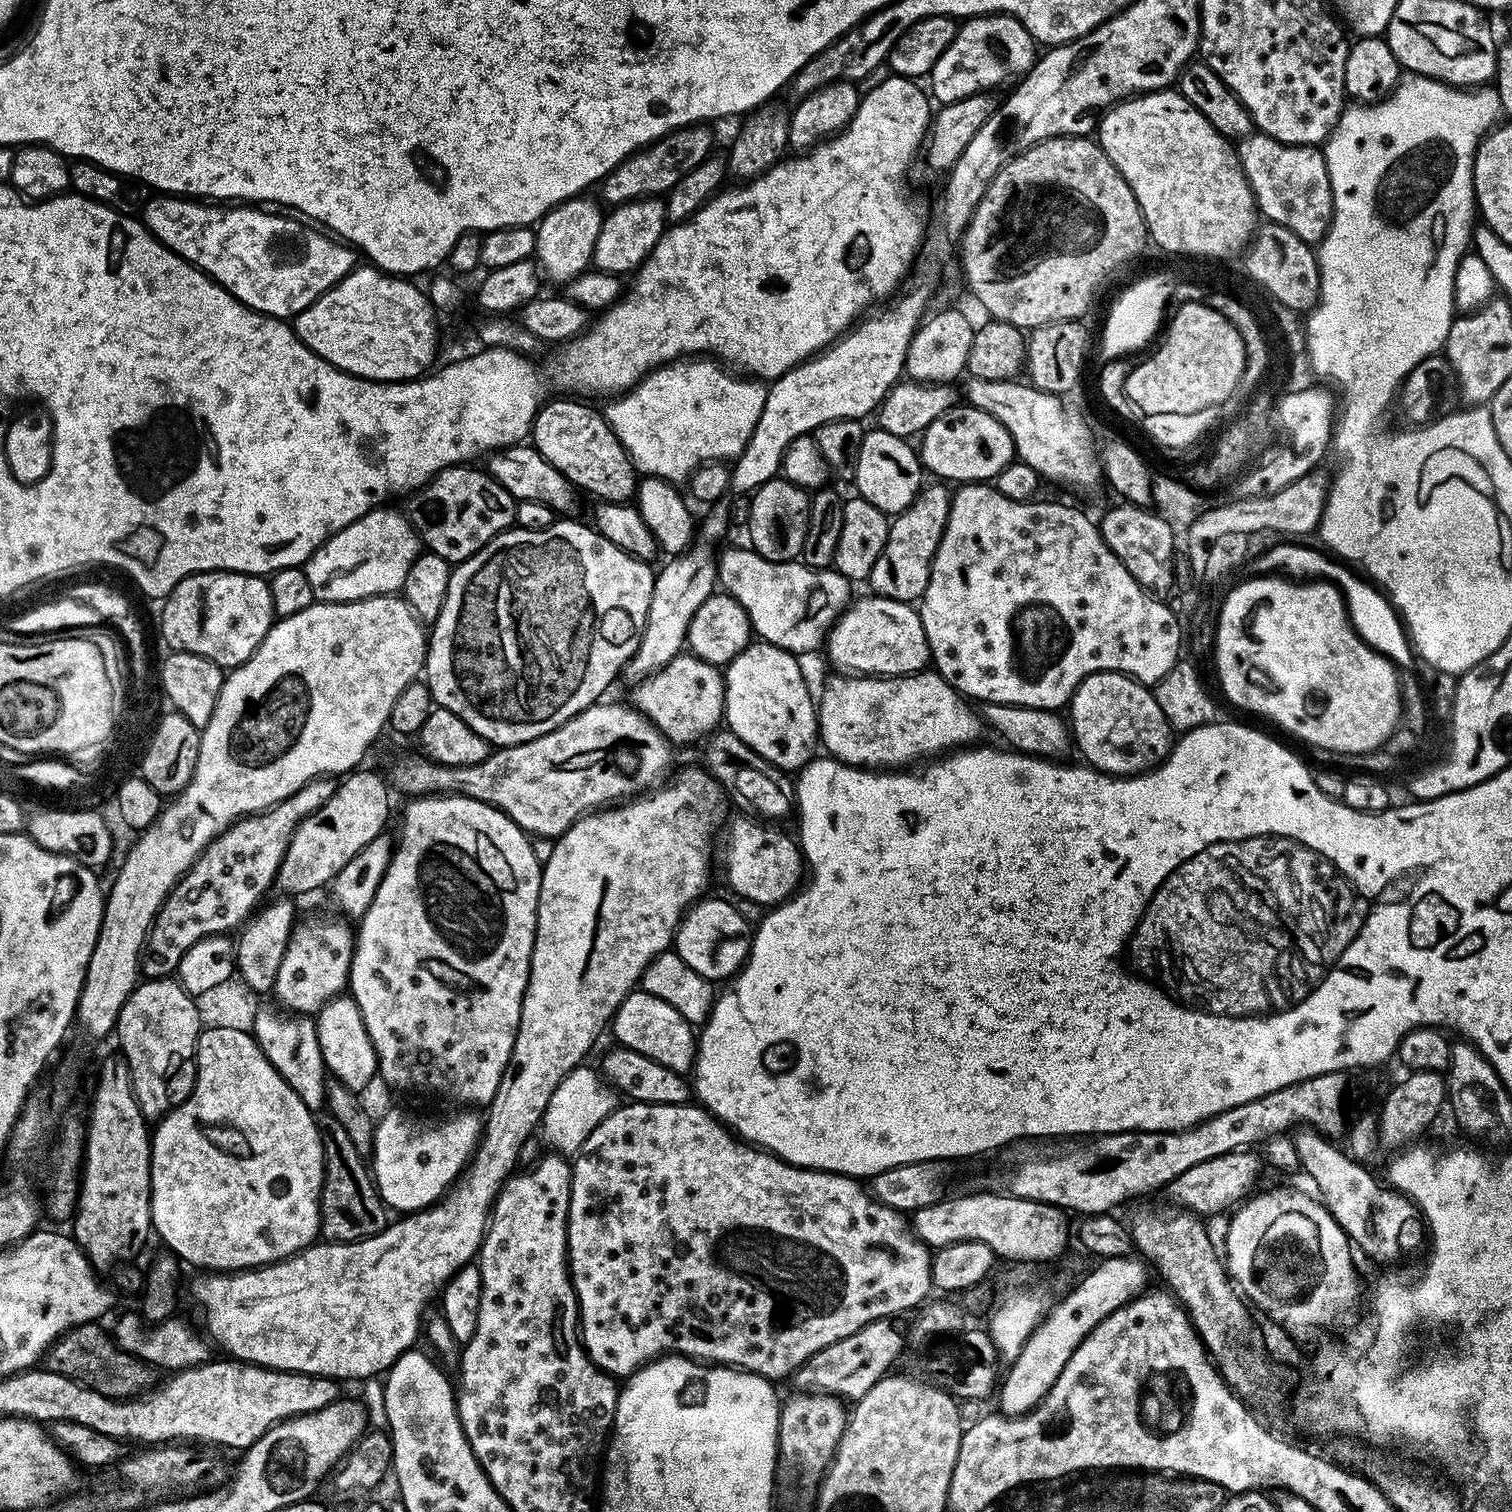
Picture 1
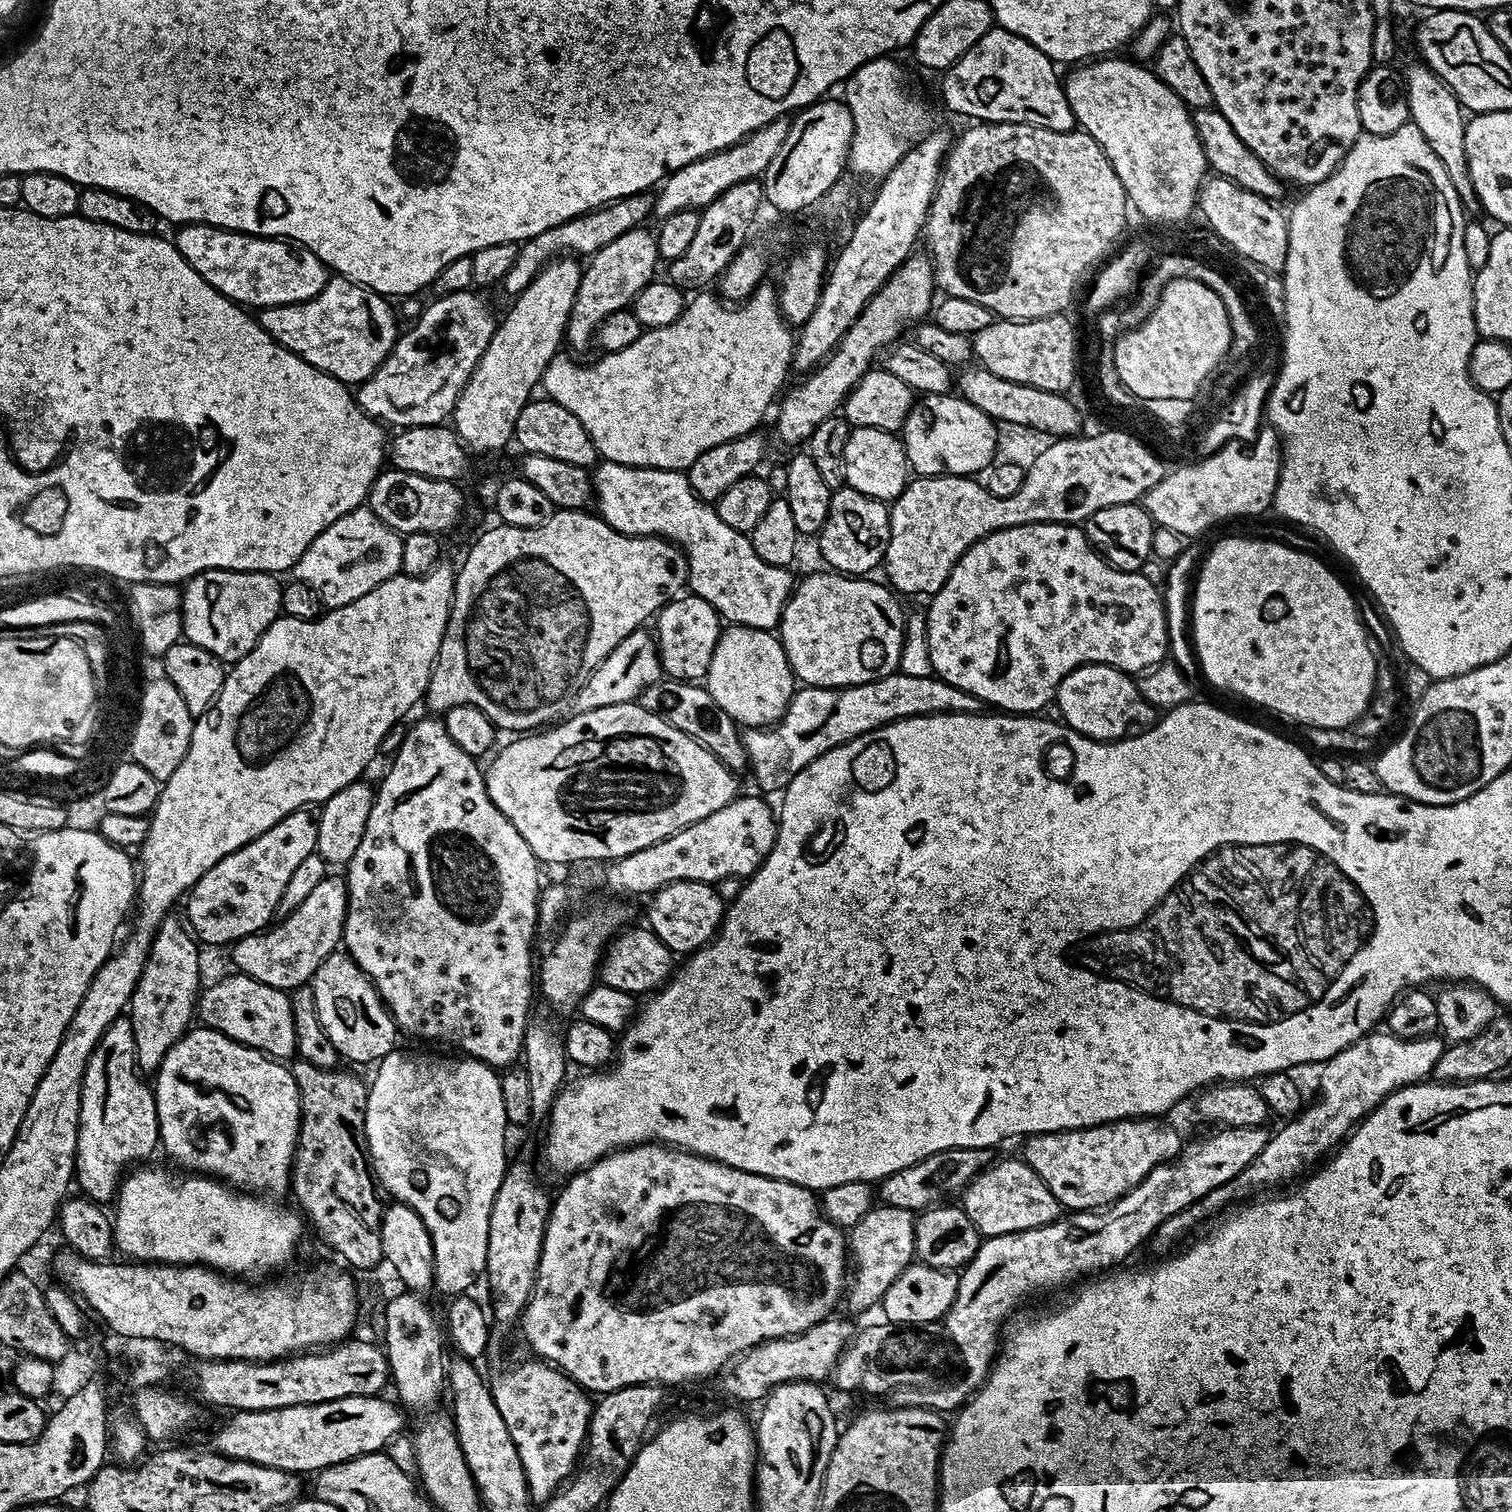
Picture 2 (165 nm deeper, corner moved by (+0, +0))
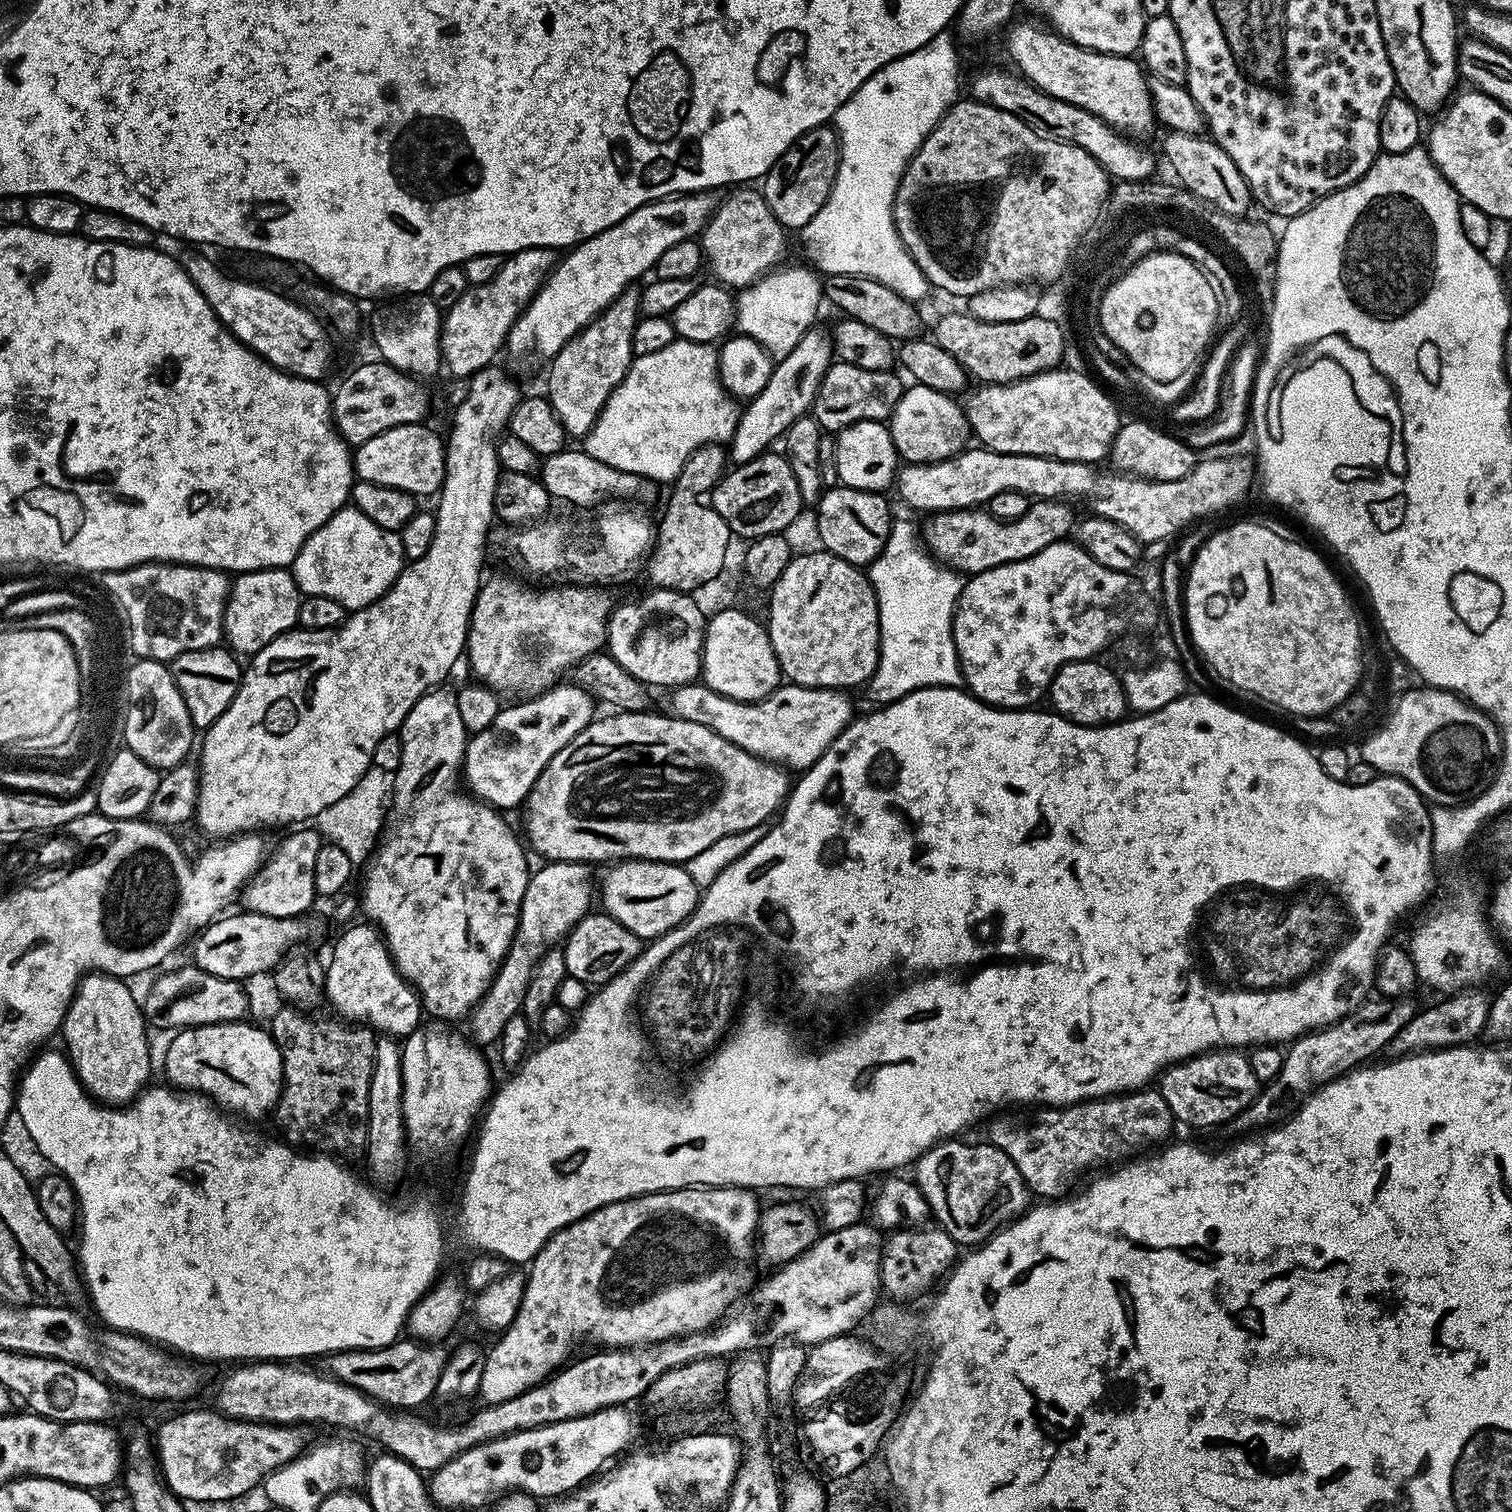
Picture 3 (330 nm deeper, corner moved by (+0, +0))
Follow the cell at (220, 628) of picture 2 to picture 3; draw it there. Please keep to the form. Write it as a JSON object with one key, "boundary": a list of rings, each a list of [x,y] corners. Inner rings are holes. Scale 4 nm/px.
{"boundary":[[[259,568],[256,572],[239,573],[231,581],[224,607],[223,639],[227,647],[236,654],[254,654],[274,642],[274,638],[293,631],[300,618],[301,599],[301,590],[288,568]]]}

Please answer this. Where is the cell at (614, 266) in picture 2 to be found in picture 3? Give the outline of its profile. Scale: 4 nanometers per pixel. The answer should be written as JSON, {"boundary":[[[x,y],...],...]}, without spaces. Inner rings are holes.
{"boundary":[[[635,287],[628,288],[605,312],[595,316],[558,354],[553,356],[548,368],[546,399],[554,410],[558,422],[569,437],[583,438],[600,417],[610,394],[626,378],[632,365],[632,339],[636,321],[641,319],[640,294]]]}

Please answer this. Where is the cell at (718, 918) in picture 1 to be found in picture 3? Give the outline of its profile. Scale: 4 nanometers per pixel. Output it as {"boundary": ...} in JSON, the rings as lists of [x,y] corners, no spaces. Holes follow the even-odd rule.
{"boundary":[[[622,860],[611,865],[612,868],[604,876],[604,881],[598,884],[598,900],[604,903],[603,911],[614,917],[622,926],[651,942],[658,936],[665,936],[671,928],[676,928],[682,921],[687,920],[696,908],[698,887],[690,878],[684,866],[667,864],[661,860]]]}

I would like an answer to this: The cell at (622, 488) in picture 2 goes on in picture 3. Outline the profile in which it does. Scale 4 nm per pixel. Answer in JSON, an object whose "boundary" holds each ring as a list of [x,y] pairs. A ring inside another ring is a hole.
{"boundary":[[[572,446],[565,447],[562,452],[555,452],[543,457],[538,468],[538,479],[546,486],[548,495],[553,501],[565,500],[568,504],[577,504],[580,508],[592,508],[609,501],[618,500],[621,502],[635,501],[635,496],[640,500],[652,500],[656,496],[657,485],[651,480],[646,480],[638,474],[630,474],[626,470],[614,470],[614,466],[606,466],[606,462],[598,462],[598,458],[590,458],[583,450],[572,449]]]}

